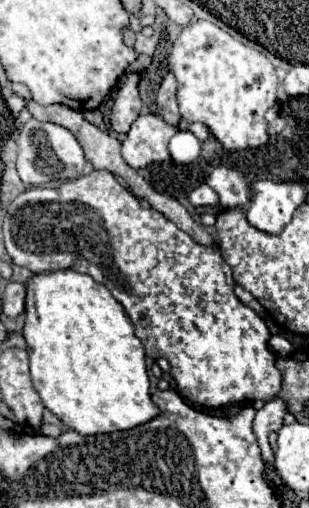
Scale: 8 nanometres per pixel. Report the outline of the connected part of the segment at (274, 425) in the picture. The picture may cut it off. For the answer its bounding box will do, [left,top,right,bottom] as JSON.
[252,400,288,464]

